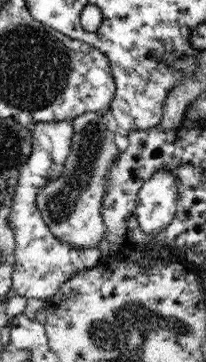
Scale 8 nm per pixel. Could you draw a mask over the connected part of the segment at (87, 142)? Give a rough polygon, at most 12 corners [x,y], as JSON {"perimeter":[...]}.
{"perimeter":[[100,112],[73,119],[62,175],[36,200],[76,251],[105,236],[100,201],[119,153]]}

